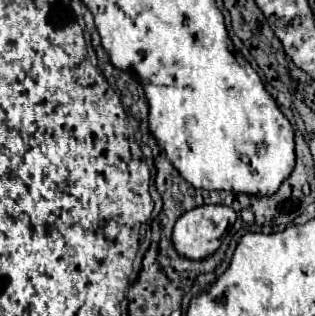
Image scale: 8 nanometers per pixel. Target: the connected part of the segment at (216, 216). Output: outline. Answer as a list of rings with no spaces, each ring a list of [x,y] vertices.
[[[204,204],[182,214],[174,226],[172,242],[180,256],[202,260],[218,250],[222,234],[236,222],[236,212],[222,204]]]

